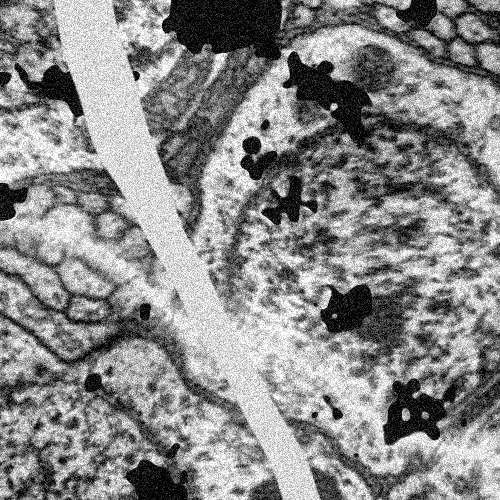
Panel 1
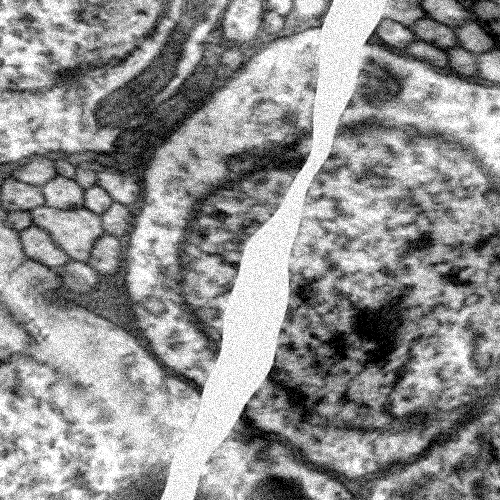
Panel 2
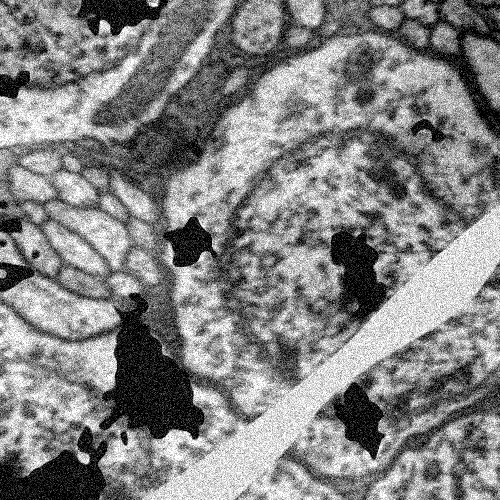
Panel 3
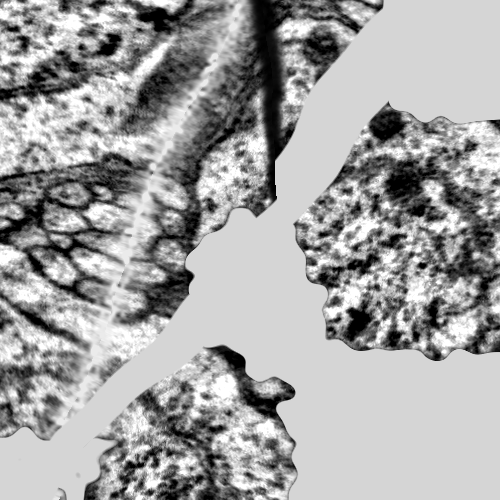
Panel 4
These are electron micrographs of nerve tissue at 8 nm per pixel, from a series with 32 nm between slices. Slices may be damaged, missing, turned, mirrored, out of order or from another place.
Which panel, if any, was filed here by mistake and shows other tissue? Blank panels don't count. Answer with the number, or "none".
none

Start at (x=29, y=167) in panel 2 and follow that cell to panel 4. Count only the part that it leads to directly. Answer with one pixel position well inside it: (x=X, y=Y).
(x=73, y=195)

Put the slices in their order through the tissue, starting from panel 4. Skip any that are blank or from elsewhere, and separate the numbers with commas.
4, 3, 1, 2

